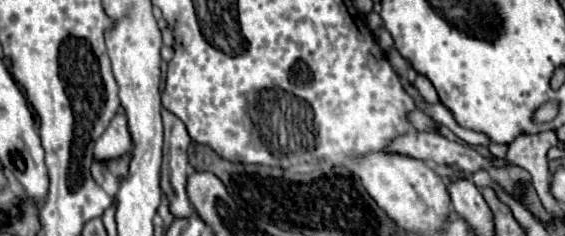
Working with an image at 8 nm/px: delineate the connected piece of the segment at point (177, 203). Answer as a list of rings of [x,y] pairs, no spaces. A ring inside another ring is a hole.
[[[161,110],[163,126],[165,126],[165,144],[163,144],[163,166],[161,166],[161,188],[171,202],[173,216],[187,216],[191,212],[191,204],[187,200],[185,184],[189,172],[187,148],[189,134],[185,124],[169,110]]]

